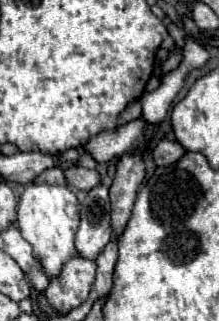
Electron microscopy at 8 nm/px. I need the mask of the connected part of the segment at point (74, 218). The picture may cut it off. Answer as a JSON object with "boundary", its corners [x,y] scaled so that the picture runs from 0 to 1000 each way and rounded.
{"boundary":[[[123,576],[87,645],[78,645],[78,707],[96,732],[142,757],[160,801],[196,826],[196,850],[224,869],[269,863],[288,826],[352,794],[342,726],[361,707],[361,626],[333,595],[297,576]]]}

